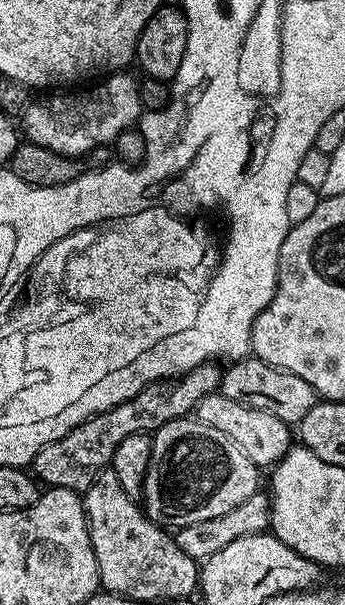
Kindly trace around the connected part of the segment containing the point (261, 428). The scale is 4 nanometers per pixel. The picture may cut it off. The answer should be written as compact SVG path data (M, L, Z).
M221 390L210 392L200 398L196 409L196 418L204 426L212 426L230 443L235 444L253 464L273 466L282 459L282 455L292 447L292 428L280 418L259 408L250 408L247 404L236 402L225 396Z

